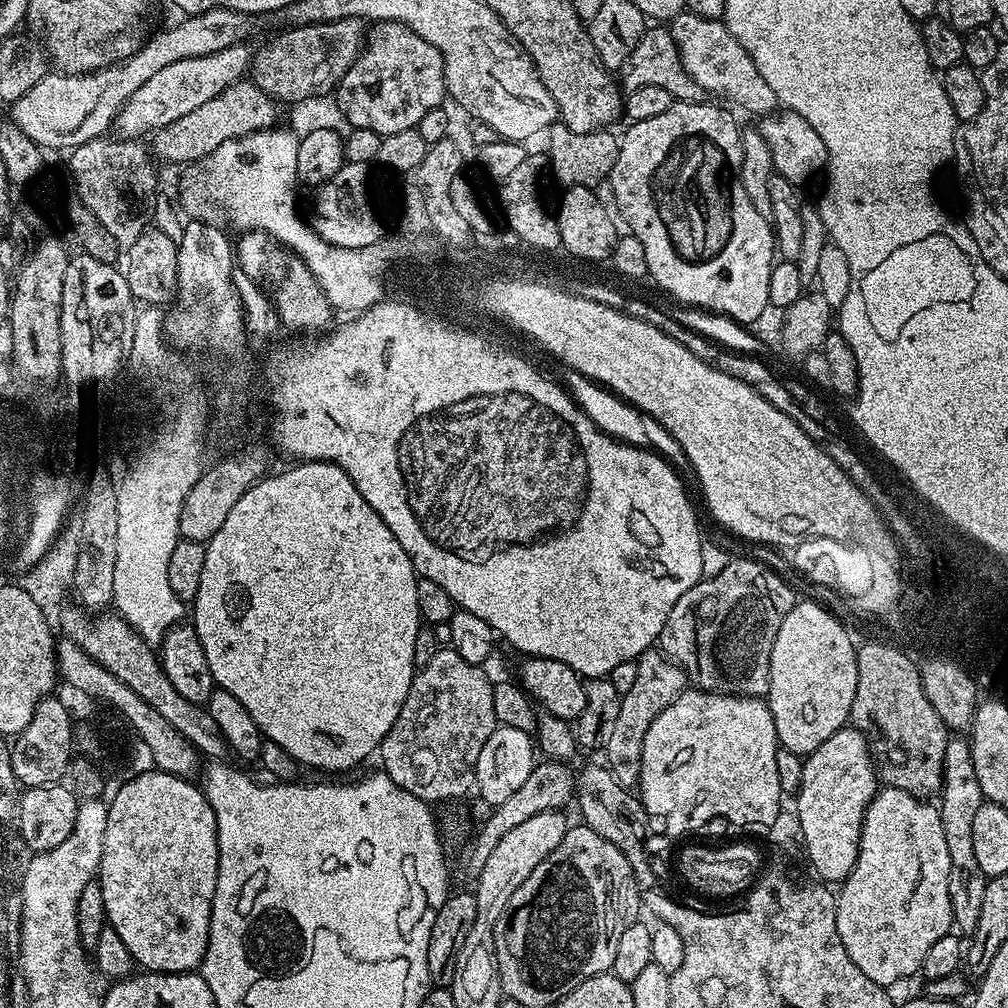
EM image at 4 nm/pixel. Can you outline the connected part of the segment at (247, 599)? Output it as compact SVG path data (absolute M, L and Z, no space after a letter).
M326 460L296 462L291 466L293 468L277 476L265 475L264 479L246 490L246 494L234 502L234 510L226 514L226 522L222 522L218 534L214 534L214 538L204 544L206 562L202 565L202 582L198 585L198 594L190 608L191 616L193 612L190 620L202 642L202 650L206 650L206 662L210 666L213 685L234 694L234 698L246 706L246 711L250 718L254 718L265 740L278 742L278 746L282 746L282 750L286 750L286 754L293 756L297 764L305 769L344 772L379 749L402 710L402 702L406 702L410 682L417 671L414 638L418 638L422 627L418 610L418 577L406 550L402 550L398 538L390 534L390 526L378 518L370 502L358 494L358 486L350 482L348 475L339 466Z

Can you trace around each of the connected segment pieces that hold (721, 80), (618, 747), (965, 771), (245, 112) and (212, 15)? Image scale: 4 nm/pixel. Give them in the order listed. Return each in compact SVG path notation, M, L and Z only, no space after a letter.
M685 10L679 16L672 17L670 31L682 58L682 66L686 74L690 74L694 82L698 82L701 93L708 95L709 92L712 95L709 97L729 100L724 102L737 104L738 107L753 112L756 118L763 118L777 111L778 101L774 90L770 90L766 78L758 74L758 66L754 66L750 54L746 54L744 47L730 34L723 19L707 20Z
M649 650L643 652L636 660L638 666L638 679L628 692L620 697L618 719L610 742L602 749L603 755L608 755L606 767L622 787L632 790L640 782L640 763L642 762L642 742L646 738L646 730L650 730L650 722L670 702L674 702L689 687L690 681L678 664L673 664L663 651Z
M949 739L944 759L944 785L938 793L938 807L942 818L942 834L946 834L946 850L950 850L952 922L964 934L971 934L978 926L982 897L986 894L989 882L989 877L982 874L974 855L974 817L978 814L978 806L985 803L982 786L978 786L978 774L974 774L971 743L967 739Z
M245 78L225 88L221 96L216 96L210 102L202 102L198 110L190 110L190 114L182 114L165 128L157 128L151 137L150 152L157 161L165 160L168 164L187 166L195 160L206 158L222 142L233 140L246 134L267 132L277 123L277 101L253 84L251 79Z
M212 8L209 12L198 12L184 18L181 24L176 24L173 28L166 28L154 36L150 37L146 44L144 43L128 57L117 61L115 64L104 68L96 69L89 73L47 73L40 81L17 101L15 101L10 110L12 110L13 125L26 133L30 139L39 145L41 149L64 148L71 150L87 141L99 139L108 128L115 123L115 117L123 104L127 102L154 73L170 66L172 62L185 60L186 58L202 58L206 54L218 54L218 50L226 50L235 44L245 43L248 35L256 28L257 17L247 12L235 12L229 8Z

